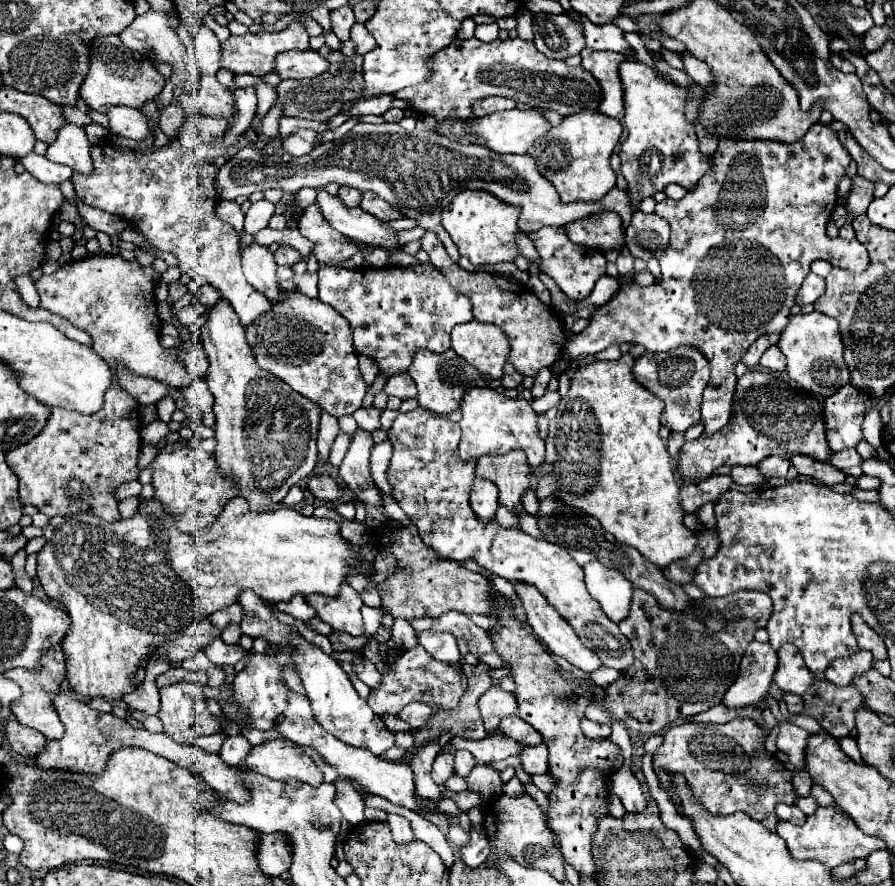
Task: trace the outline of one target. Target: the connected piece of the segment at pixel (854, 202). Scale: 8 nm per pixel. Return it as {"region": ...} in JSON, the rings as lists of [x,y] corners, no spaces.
{"region":[[[861,175],[853,177],[853,185],[847,195],[847,211],[857,217],[867,211],[869,203],[873,201],[873,183]]]}

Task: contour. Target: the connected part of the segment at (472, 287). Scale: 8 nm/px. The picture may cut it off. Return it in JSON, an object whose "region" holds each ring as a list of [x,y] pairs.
{"region":[[[425,231],[425,235],[421,237],[421,249],[429,253],[431,263],[437,269],[441,269],[441,273],[445,273],[445,277],[451,281],[451,285],[459,293],[465,293],[471,299],[475,321],[493,323],[509,337],[509,347],[511,347],[509,363],[521,375],[535,377],[541,367],[551,367],[555,363],[555,359],[559,357],[559,353],[565,347],[561,323],[557,321],[557,317],[551,315],[551,309],[545,307],[531,291],[527,291],[523,285],[517,285],[517,283],[513,285],[509,281],[507,281],[507,291],[503,291],[499,287],[499,277],[495,277],[493,273],[475,271],[475,275],[473,275],[473,273],[461,269],[459,265],[455,265],[449,259],[443,243],[439,241],[439,237],[433,231]]]}

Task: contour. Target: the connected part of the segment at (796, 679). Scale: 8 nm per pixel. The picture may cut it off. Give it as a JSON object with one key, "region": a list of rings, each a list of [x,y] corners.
{"region":[[[785,645],[777,651],[777,655],[779,655],[779,667],[775,671],[773,681],[785,693],[803,695],[815,677],[813,673],[809,673],[809,669],[805,669],[801,653],[793,649],[793,645]]]}

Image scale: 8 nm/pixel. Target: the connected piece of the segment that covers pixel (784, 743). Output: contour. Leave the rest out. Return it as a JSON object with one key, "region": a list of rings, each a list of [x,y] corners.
{"region":[[[779,721],[777,723],[777,751],[783,751],[789,759],[789,765],[795,767],[795,769],[805,769],[805,743],[807,743],[807,737],[809,733],[791,725],[791,723],[785,723],[785,721]]]}

